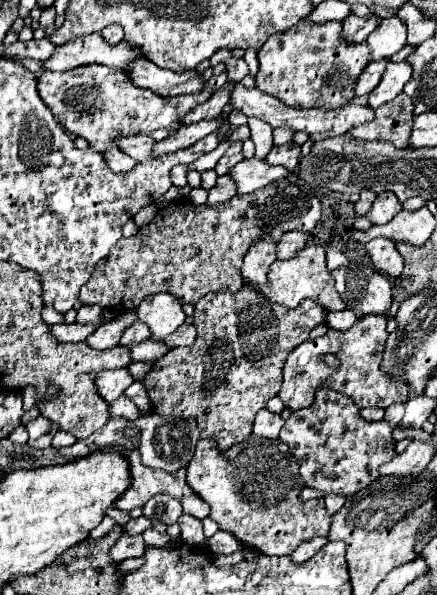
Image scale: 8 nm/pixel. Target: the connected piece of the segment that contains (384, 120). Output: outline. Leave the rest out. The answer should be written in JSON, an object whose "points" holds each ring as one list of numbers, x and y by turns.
{"points":[[401,92,395,100,379,106,375,110,373,120,351,128,349,134,361,140,389,140,397,148,407,148,411,126,413,126,413,102,409,100,409,96]]}

